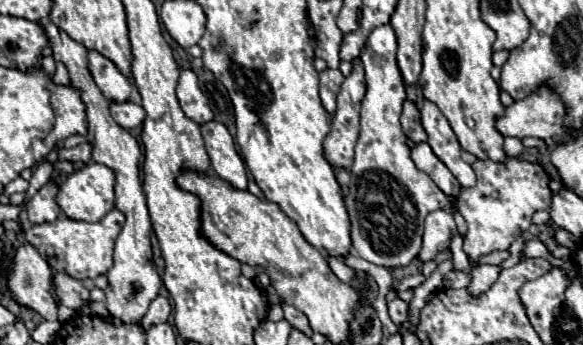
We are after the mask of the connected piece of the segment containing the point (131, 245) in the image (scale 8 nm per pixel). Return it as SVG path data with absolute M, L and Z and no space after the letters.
M41 24L47 30L47 36L51 40L53 48L53 58L57 62L63 62L69 70L71 76L71 86L81 92L81 100L87 108L87 126L89 134L87 140L93 146L93 160L99 164L109 166L115 172L115 208L125 214L125 224L123 230L115 242L115 254L113 254L113 268L107 272L109 286L105 290L107 294L107 310L113 318L119 318L121 322L141 322L143 314L147 312L147 306L151 304L153 298L157 298L159 288L163 284L161 276L157 274L153 266L153 252L151 252L151 220L149 220L149 210L145 204L145 194L141 190L141 178L139 178L139 156L141 148L137 140L123 130L119 124L109 114L109 102L103 98L101 90L93 82L93 76L89 72L89 62L87 62L87 48L71 40L65 32L61 32L55 24Z

